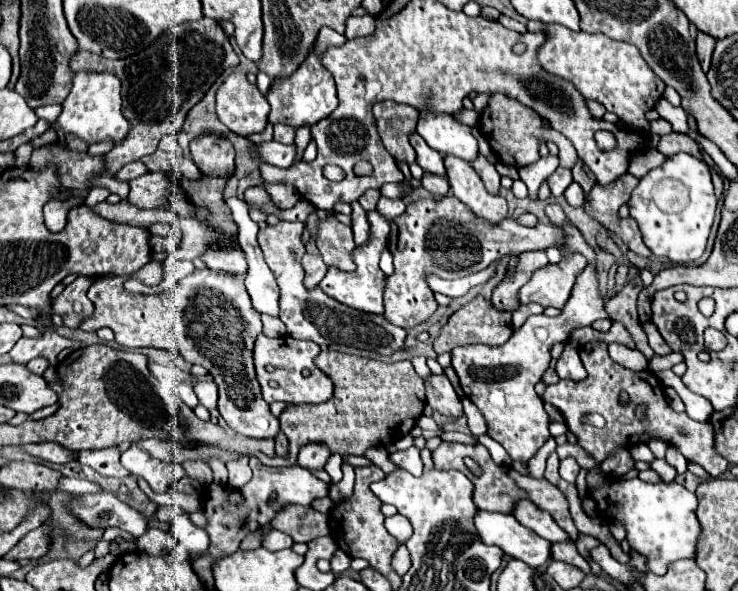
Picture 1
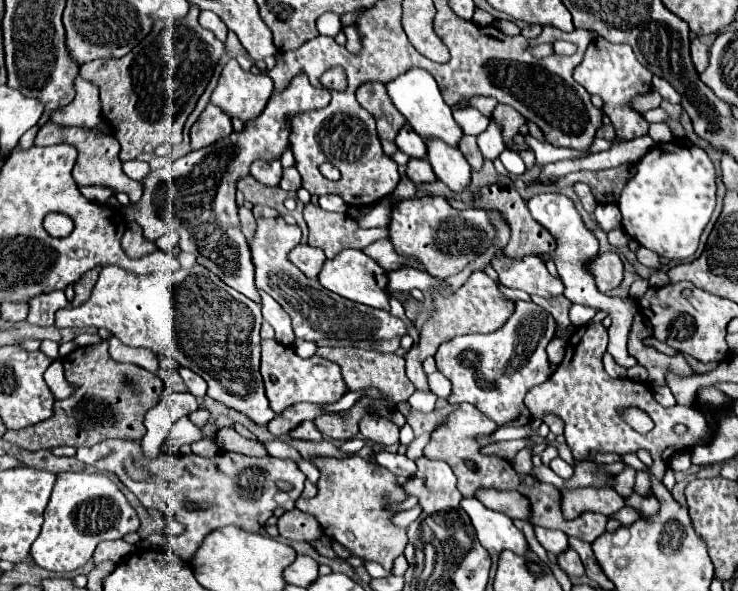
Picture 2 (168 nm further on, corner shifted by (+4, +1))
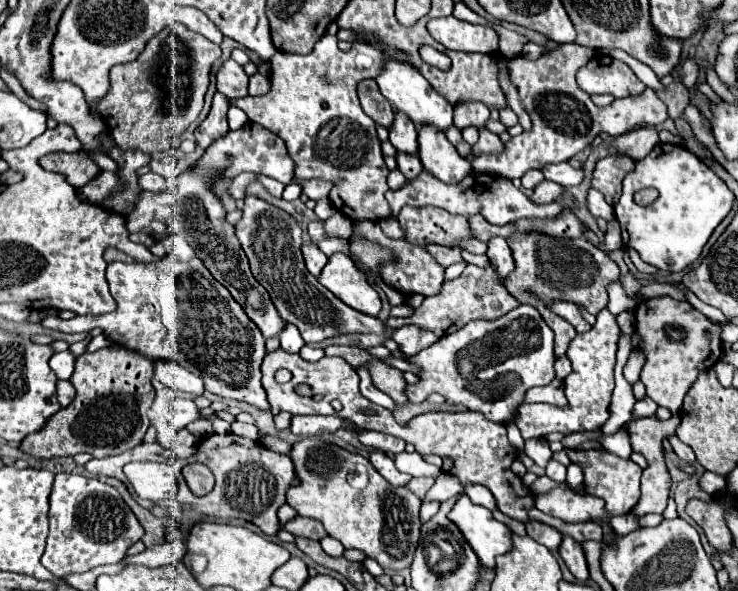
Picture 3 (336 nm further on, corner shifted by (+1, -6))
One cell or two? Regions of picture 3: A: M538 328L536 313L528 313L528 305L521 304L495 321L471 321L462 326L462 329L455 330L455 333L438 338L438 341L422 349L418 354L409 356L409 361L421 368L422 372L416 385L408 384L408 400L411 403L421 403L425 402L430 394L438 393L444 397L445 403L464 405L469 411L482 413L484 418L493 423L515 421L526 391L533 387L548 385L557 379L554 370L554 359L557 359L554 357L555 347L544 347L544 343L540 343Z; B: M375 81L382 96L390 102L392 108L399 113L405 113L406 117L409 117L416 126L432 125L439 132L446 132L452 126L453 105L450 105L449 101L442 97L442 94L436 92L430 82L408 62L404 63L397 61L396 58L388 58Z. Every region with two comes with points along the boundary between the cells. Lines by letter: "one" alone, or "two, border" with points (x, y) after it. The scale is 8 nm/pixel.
A: one
B: one

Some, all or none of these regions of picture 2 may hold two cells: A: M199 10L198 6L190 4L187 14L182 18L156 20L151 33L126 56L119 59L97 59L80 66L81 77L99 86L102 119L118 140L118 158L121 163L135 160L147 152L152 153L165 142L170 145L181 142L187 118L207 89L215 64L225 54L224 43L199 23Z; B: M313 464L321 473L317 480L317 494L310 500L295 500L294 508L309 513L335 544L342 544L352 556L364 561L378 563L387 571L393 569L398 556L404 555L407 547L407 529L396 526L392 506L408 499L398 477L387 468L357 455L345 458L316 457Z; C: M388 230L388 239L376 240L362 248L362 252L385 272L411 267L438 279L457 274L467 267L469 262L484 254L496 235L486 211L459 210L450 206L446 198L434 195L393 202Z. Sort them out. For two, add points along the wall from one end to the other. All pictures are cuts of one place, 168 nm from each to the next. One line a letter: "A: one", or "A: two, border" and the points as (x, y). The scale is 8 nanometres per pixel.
A: one
B: one
C: two, border (388, 239), (397, 252), (407, 256), (415, 256), (426, 270)

